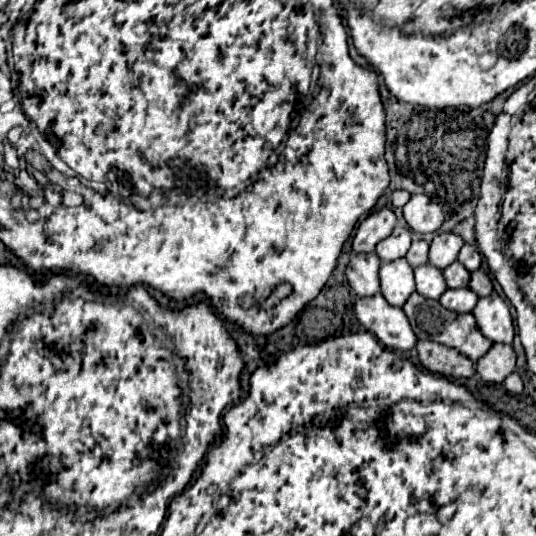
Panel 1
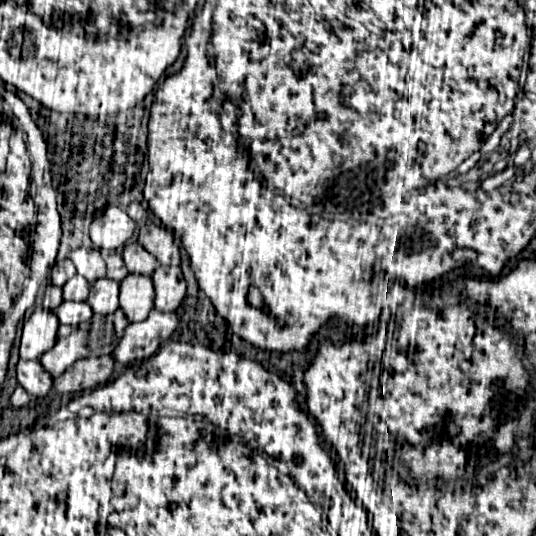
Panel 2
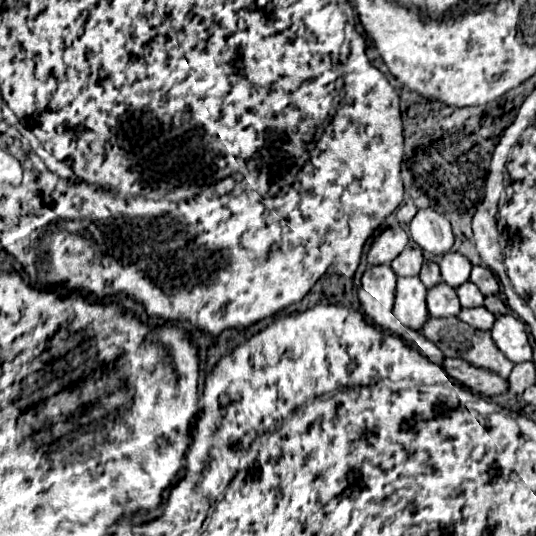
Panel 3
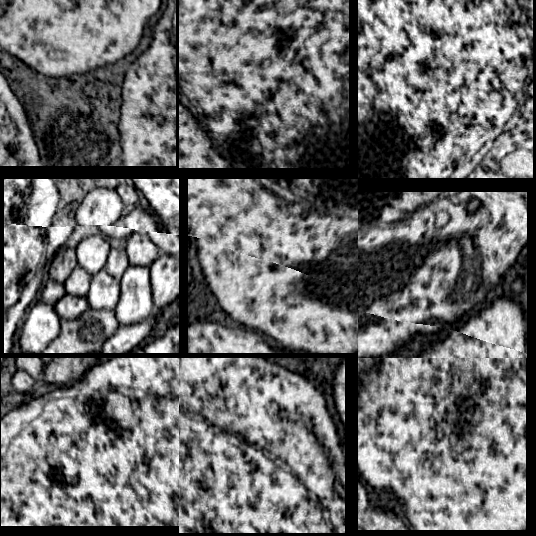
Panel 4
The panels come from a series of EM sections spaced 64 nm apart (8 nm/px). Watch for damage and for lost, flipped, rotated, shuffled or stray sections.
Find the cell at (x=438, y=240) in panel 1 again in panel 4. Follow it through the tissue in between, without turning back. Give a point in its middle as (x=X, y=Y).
(x=93, y=252)

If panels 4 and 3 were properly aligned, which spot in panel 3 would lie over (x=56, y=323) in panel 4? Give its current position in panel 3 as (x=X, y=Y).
(x=498, y=336)

